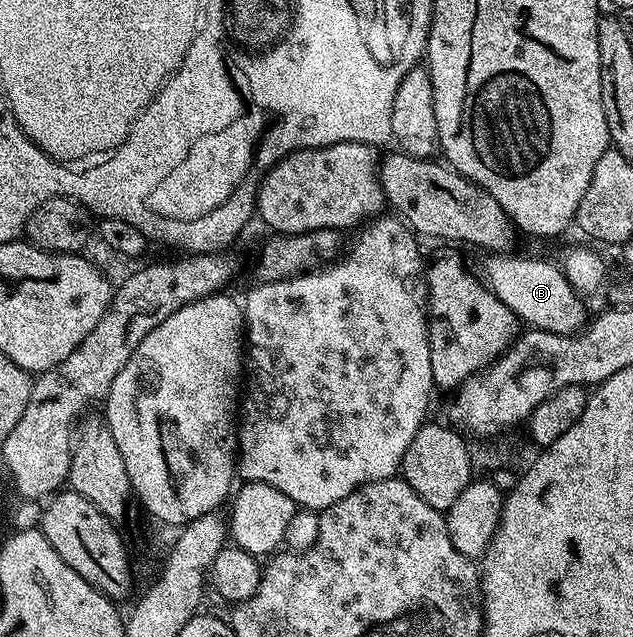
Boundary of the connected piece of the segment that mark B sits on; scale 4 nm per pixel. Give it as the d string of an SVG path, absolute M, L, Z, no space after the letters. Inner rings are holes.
M494 252L483 257L479 275L488 289L530 328L558 335L576 334L587 319L584 298L569 285L562 268L556 262L515 254Z

